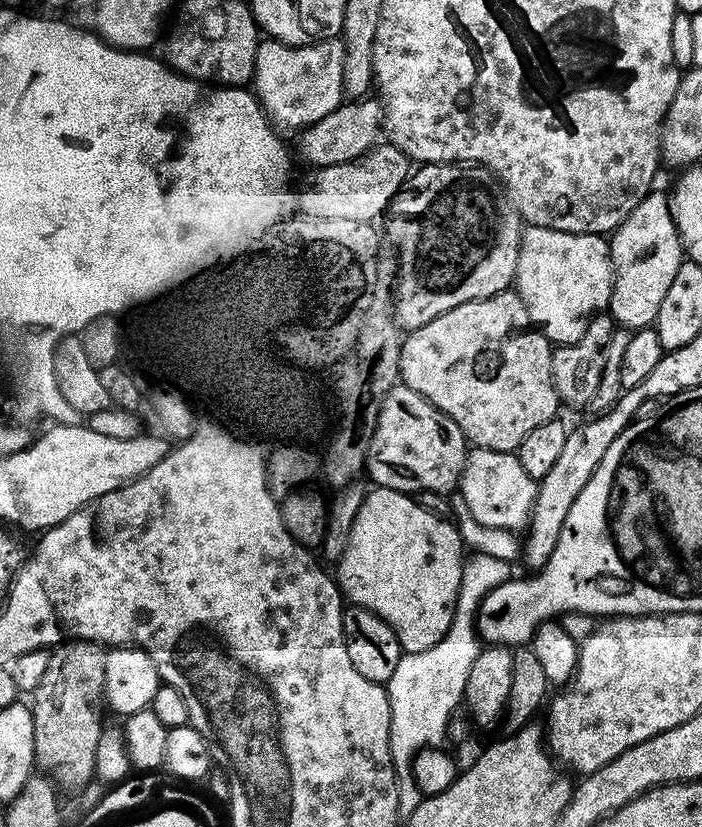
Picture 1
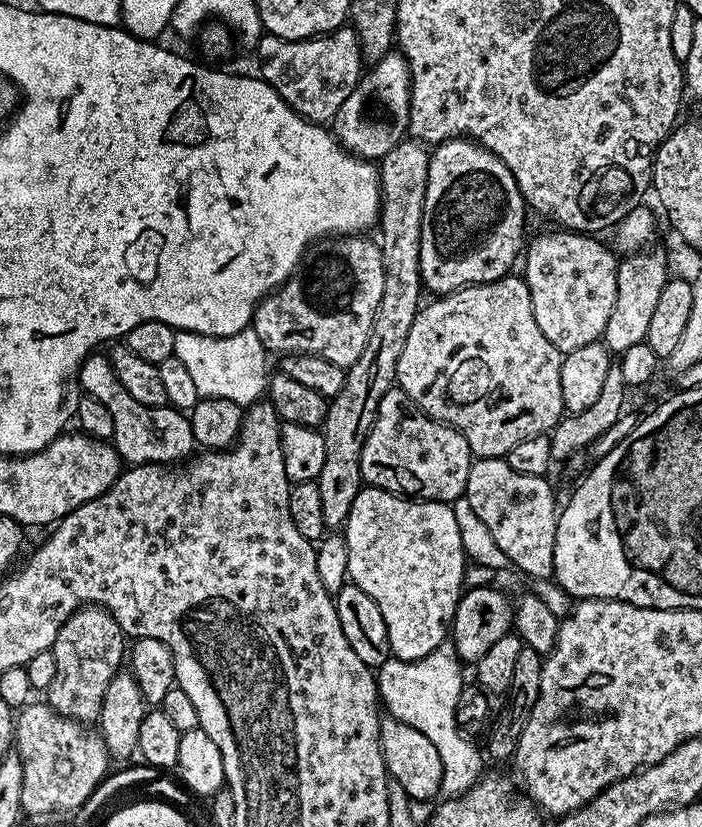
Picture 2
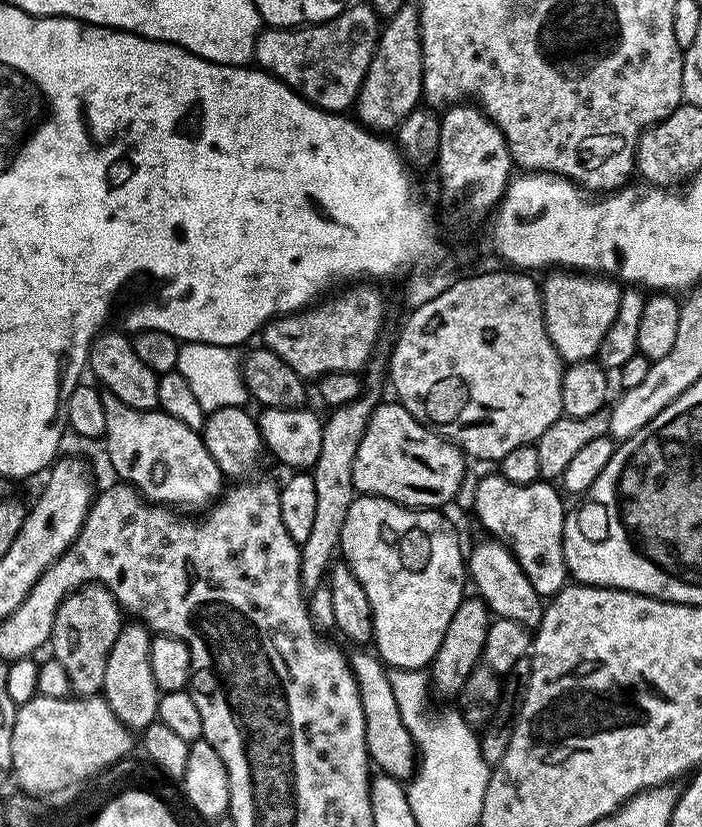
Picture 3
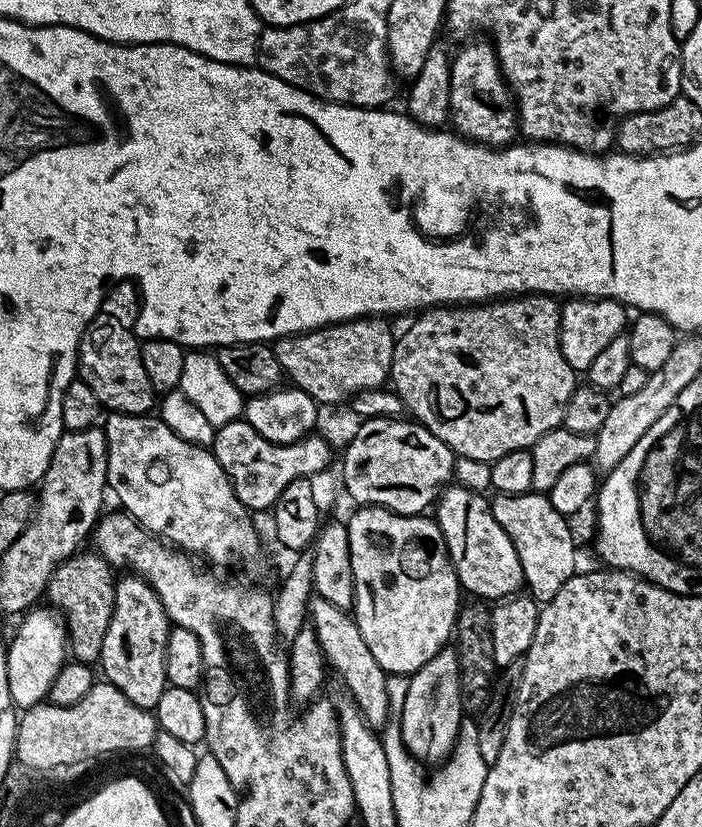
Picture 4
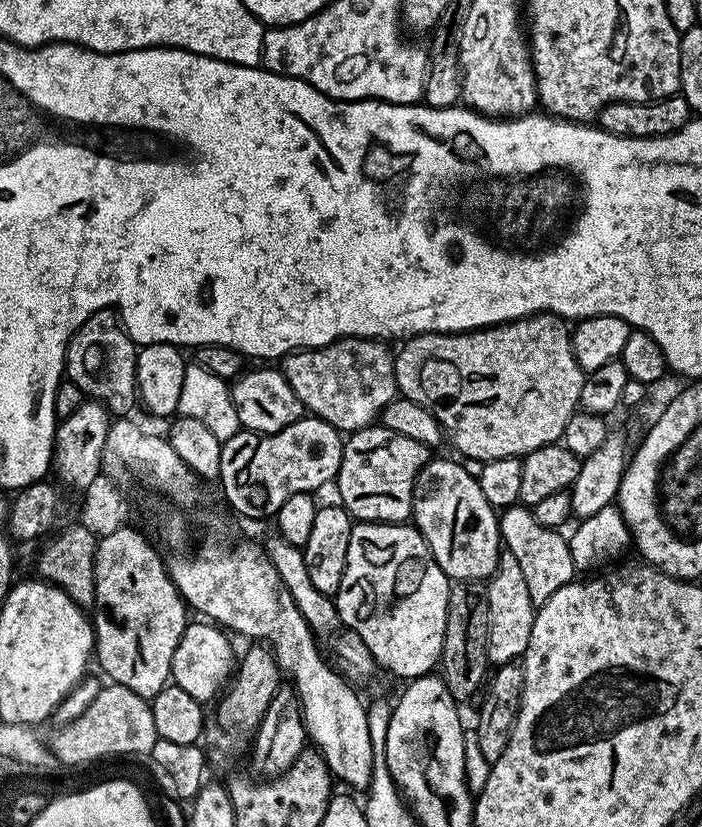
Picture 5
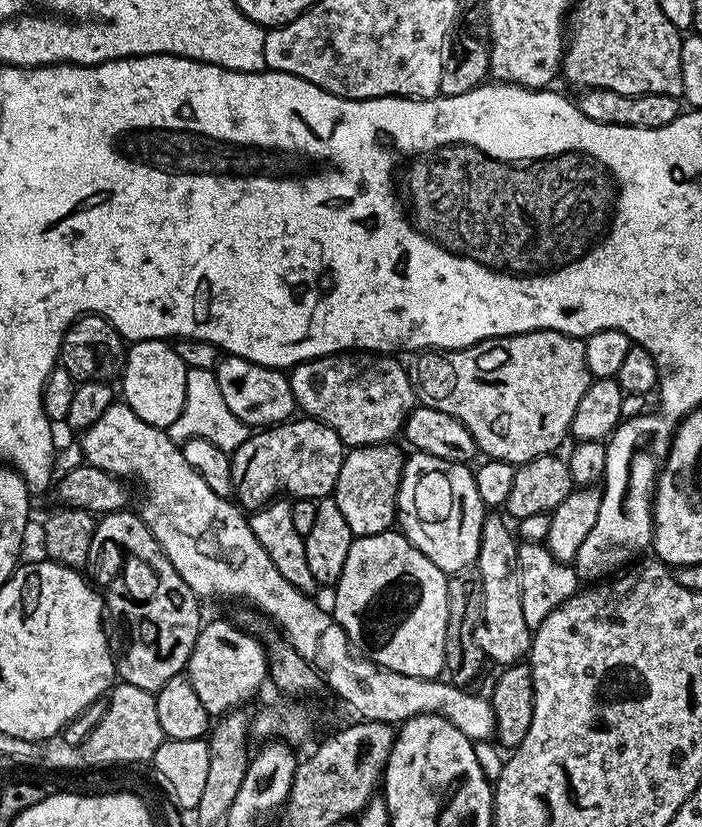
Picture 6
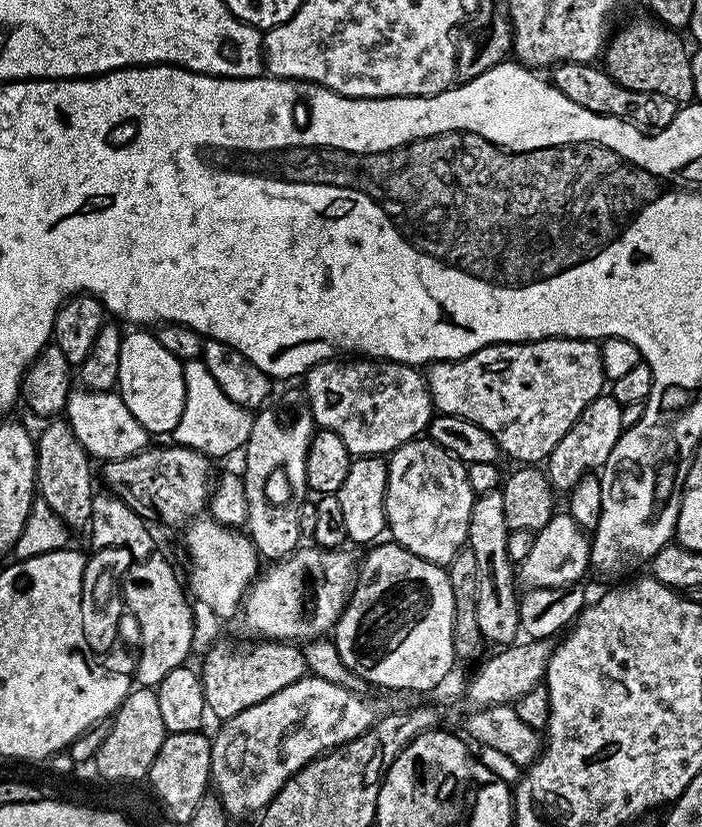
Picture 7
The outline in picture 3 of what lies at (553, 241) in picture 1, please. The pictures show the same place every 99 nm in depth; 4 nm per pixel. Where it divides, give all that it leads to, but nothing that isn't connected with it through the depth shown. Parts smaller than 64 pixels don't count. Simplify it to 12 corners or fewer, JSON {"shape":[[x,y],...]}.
{"shape":[[552,270],[540,284],[550,342],[568,364],[593,359],[621,285]]}

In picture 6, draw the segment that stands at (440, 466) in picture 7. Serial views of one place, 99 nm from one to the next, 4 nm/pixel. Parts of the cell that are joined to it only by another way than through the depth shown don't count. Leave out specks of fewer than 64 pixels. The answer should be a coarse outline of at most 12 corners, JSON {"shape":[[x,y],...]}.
{"shape":[[413,451],[399,531],[445,574],[471,569],[486,515],[473,469]]}

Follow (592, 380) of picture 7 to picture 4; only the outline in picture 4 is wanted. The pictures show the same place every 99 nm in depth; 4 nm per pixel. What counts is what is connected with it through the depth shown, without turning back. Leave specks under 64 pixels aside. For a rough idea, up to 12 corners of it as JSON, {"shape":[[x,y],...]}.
{"shape":[[560,304],[421,311],[390,384],[457,457],[563,425]]}

